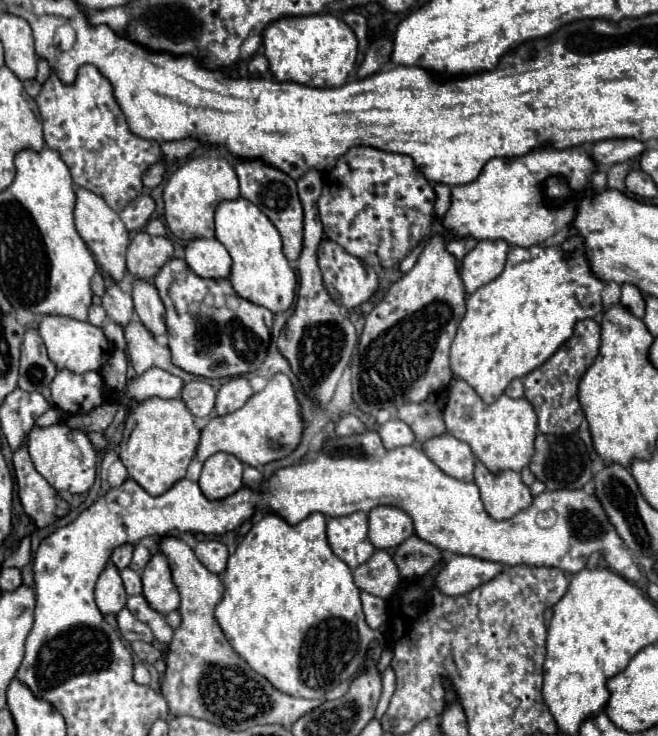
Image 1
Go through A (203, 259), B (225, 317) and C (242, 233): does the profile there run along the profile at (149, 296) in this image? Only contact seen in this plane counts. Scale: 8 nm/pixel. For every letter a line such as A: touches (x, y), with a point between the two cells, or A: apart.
A: apart
B: touches (162, 304)
C: apart

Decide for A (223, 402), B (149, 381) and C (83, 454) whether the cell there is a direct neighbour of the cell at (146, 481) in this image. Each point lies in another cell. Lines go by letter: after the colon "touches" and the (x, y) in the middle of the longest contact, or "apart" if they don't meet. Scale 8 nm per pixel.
A: apart
B: touches (156, 396)
C: apart

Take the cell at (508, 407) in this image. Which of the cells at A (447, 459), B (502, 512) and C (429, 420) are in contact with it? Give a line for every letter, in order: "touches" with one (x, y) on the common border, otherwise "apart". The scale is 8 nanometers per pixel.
A: touches (463, 442)
B: touches (498, 471)
C: touches (443, 409)

